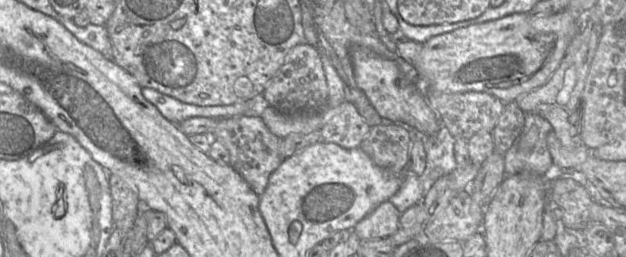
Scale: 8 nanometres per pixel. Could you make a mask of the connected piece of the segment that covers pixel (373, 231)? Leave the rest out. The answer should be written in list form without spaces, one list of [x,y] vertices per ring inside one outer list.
[[[384,201],[359,221],[353,230],[362,241],[388,238],[397,230],[399,217],[396,207]]]

